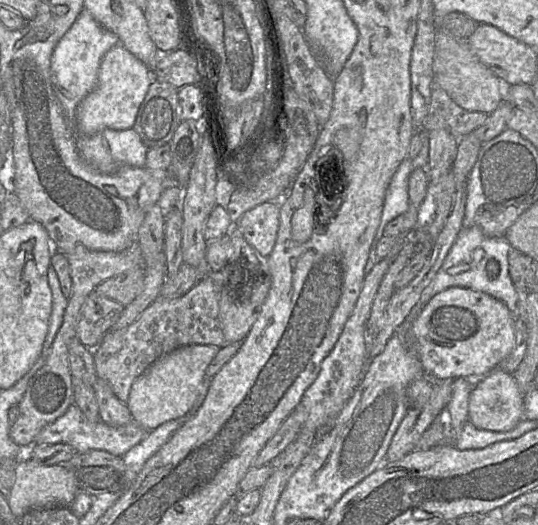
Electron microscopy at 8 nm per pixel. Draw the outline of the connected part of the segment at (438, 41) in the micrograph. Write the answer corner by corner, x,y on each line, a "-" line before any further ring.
436,28
433,57
433,82
440,86
461,108
491,114
501,103
502,82
470,50
466,40
459,40

